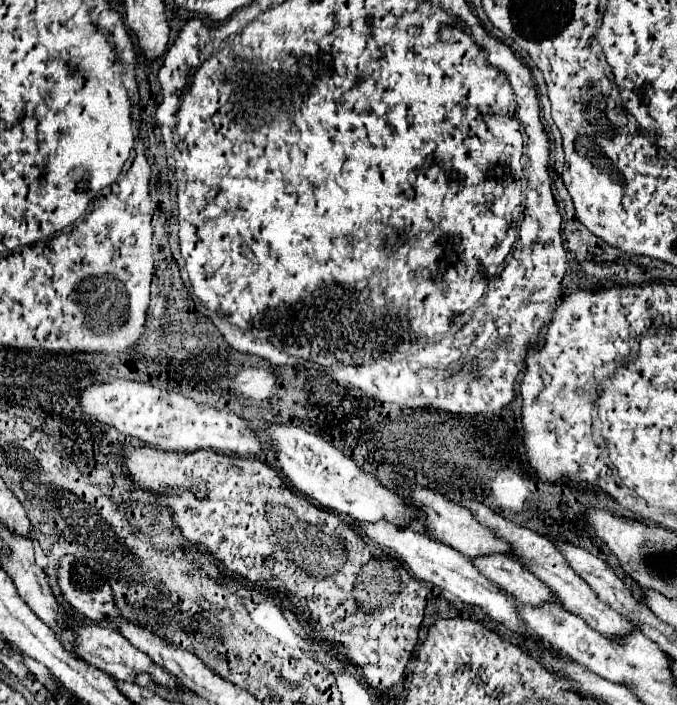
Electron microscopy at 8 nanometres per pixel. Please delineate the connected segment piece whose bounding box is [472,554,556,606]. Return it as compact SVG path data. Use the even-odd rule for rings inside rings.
M488 554L474 556L472 564L492 582L496 582L504 592L512 594L516 600L524 604L542 604L548 600L556 600L548 586L544 586L528 568L520 566L516 558L508 554Z

